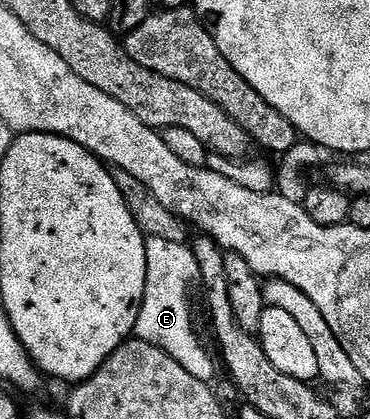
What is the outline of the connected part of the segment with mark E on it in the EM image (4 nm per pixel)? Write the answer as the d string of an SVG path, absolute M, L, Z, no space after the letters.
M148 238L146 241L146 292L142 300L142 308L138 316L135 337L144 342L162 348L162 352L169 354L190 376L198 376L198 380L206 383L213 381L212 377L218 370L218 362L206 347L200 343L196 335L196 326L192 323L192 302L188 293L192 290L192 282L199 279L200 265L191 245L170 240Z

